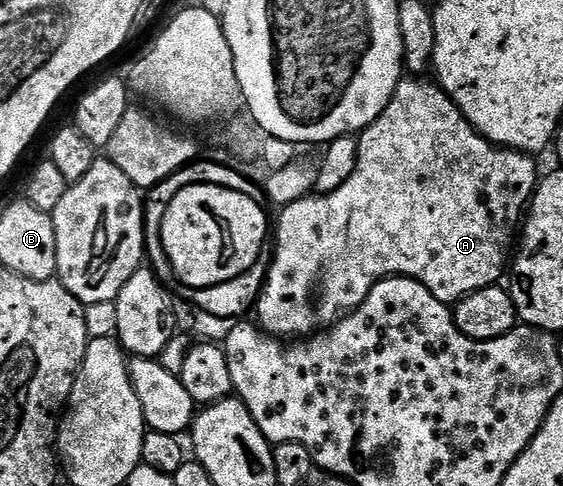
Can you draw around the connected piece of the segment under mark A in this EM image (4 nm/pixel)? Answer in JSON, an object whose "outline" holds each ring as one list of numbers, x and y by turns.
{"outline":[[420,76,401,77,398,88,394,92,390,104,386,104,382,116,378,116,378,120,374,120,374,124,370,124,359,135,360,147,356,157,356,167,350,180,346,180,346,184,342,184,342,188,338,188,332,194,303,198,279,211,280,223,277,226,275,223,274,226,276,255,270,258,269,278,265,284,268,290,260,291,260,300,254,307,254,314,260,317,258,325,265,334,277,340,300,340,305,336,327,331,335,326,345,314,351,314,353,310,360,307,366,300,366,296,382,278,414,278,421,282,439,302,455,304,482,288,497,285,503,274,505,277,506,267,510,262,510,251,513,249,514,239,517,237,518,227,522,222,522,215,531,203,532,195,536,192,537,159,531,154,518,150,493,146,465,120,463,112,456,107,450,95,439,84,435,81,423,82,424,80]]}

